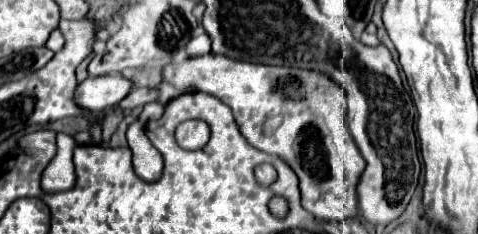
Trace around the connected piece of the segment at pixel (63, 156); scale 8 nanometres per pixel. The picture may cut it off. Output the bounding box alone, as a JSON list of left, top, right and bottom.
[43,134,76,192]

